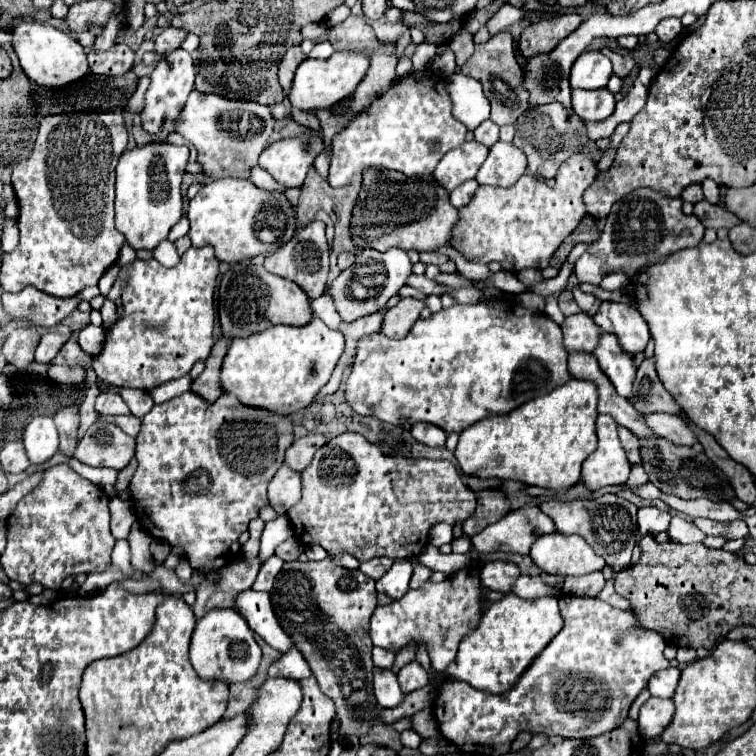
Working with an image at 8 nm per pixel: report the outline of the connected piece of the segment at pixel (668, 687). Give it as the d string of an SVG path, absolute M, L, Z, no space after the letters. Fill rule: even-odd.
M668 667L668 669L656 673L656 675L650 679L648 691L650 691L654 697L672 697L674 691L676 691L678 679L680 679L680 669L678 669L678 667Z

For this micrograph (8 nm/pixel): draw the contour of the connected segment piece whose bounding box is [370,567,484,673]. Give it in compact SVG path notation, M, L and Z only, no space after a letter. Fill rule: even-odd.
M464 567L454 575L448 575L442 583L426 581L418 589L410 589L402 599L392 601L390 605L376 607L372 615L372 643L382 649L392 649L398 653L408 643L414 643L416 649L426 645L431 667L440 673L456 657L460 641L478 627L480 615L484 613L484 597L480 585L478 567Z

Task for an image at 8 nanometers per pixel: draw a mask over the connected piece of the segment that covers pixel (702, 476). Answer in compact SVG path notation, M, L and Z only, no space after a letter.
M642 437L640 439L640 455L644 471L648 473L650 483L654 483L662 493L676 495L680 499L700 499L706 497L710 501L736 501L736 493L730 485L730 479L704 455L694 451L686 445L672 445L668 439L656 439L656 437Z

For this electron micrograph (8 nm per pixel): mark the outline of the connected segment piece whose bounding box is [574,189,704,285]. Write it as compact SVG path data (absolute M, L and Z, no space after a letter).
M636 189L614 203L600 239L590 243L590 249L576 261L574 271L580 283L598 285L608 273L634 273L644 269L656 257L672 255L686 247L696 247L702 241L702 235L704 225L700 225L698 217L684 215L680 211L680 199L662 197L652 189Z

